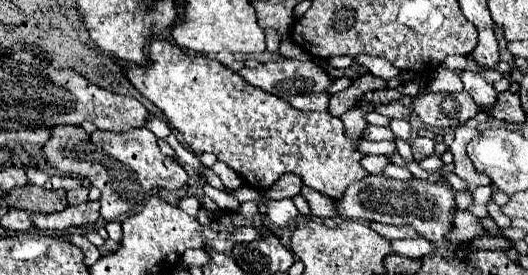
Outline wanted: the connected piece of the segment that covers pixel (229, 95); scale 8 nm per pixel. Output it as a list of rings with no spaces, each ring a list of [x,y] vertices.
[[[154,41],[150,45],[150,67],[132,67],[124,71],[124,75],[134,83],[134,87],[150,99],[168,119],[168,123],[178,129],[186,141],[186,145],[194,153],[210,151],[218,157],[218,161],[224,161],[228,167],[232,167],[240,179],[256,189],[266,191],[270,189],[282,175],[298,175],[306,187],[312,187],[332,199],[342,199],[344,191],[370,175],[360,161],[366,157],[364,153],[356,151],[362,137],[348,137],[344,123],[336,117],[332,117],[328,111],[324,113],[306,113],[294,109],[288,101],[270,95],[266,91],[260,91],[246,83],[236,71],[224,67],[220,61],[214,61],[204,55],[190,57],[180,47],[168,41]]]

